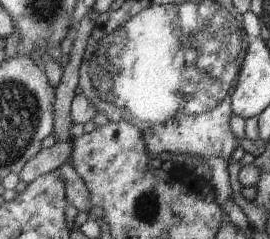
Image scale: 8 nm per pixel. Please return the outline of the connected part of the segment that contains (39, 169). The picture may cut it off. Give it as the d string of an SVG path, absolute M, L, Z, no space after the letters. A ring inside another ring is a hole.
M61 141L49 148L41 148L41 150L24 165L19 173L19 179L30 183L41 175L58 170L60 166L67 163L67 159L71 156L73 148L70 142Z

